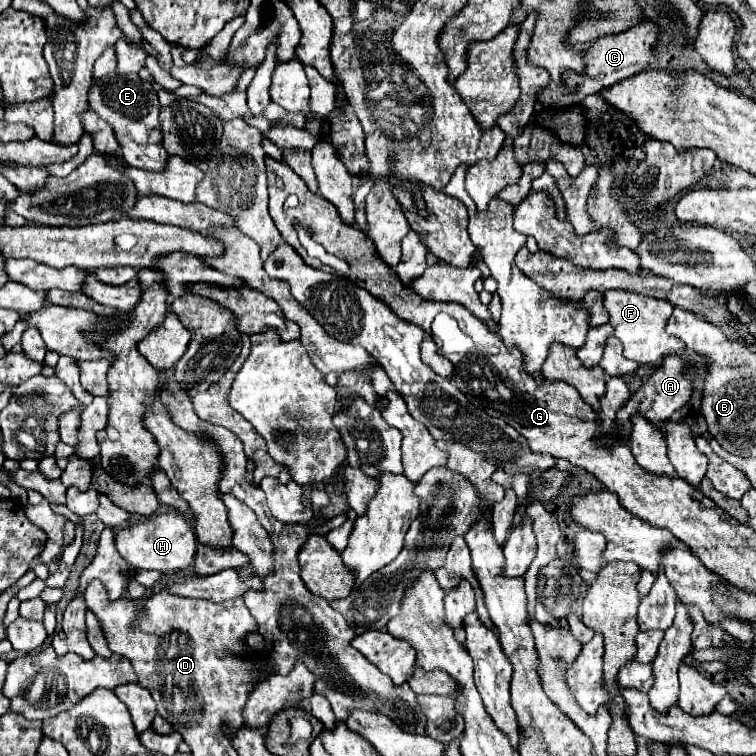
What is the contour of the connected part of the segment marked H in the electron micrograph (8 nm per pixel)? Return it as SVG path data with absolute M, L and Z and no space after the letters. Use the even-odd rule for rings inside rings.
M162 511L146 517L142 523L130 525L128 529L120 529L116 533L116 547L132 569L156 569L164 575L172 575L192 563L196 553L196 537L182 513Z

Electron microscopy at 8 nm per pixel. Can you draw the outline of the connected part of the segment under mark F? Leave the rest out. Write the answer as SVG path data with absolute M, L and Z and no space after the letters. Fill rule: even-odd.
M608 289L604 293L604 307L610 313L610 325L614 327L614 335L624 345L624 357L636 361L640 365L660 363L670 353L684 353L682 341L664 331L668 317L672 315L670 301L652 299L642 293L628 293L628 289Z

